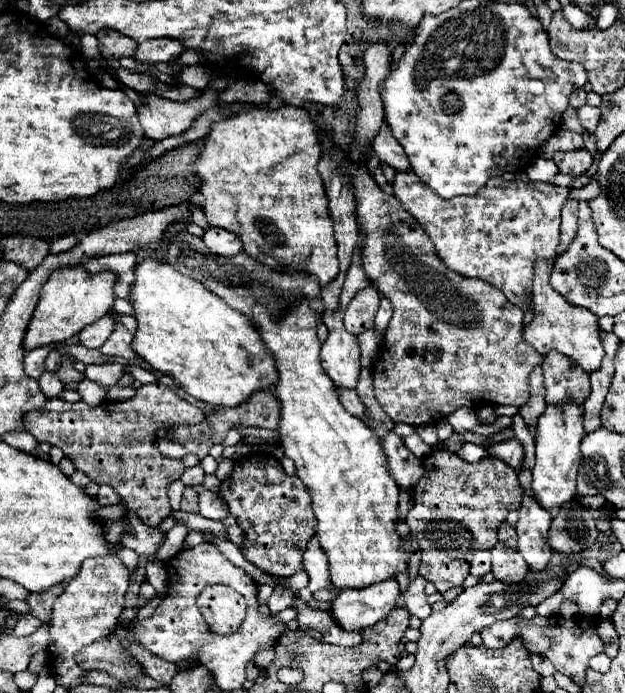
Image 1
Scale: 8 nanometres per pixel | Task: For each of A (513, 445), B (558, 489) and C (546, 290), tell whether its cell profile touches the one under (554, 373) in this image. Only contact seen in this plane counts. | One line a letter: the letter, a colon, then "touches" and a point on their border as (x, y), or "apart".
A: apart
B: touches (564, 401)
C: touches (569, 359)

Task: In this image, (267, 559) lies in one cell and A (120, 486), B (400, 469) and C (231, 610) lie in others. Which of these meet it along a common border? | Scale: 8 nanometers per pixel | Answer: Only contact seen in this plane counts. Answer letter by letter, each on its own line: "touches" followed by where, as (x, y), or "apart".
A: apart
B: apart
C: apart

